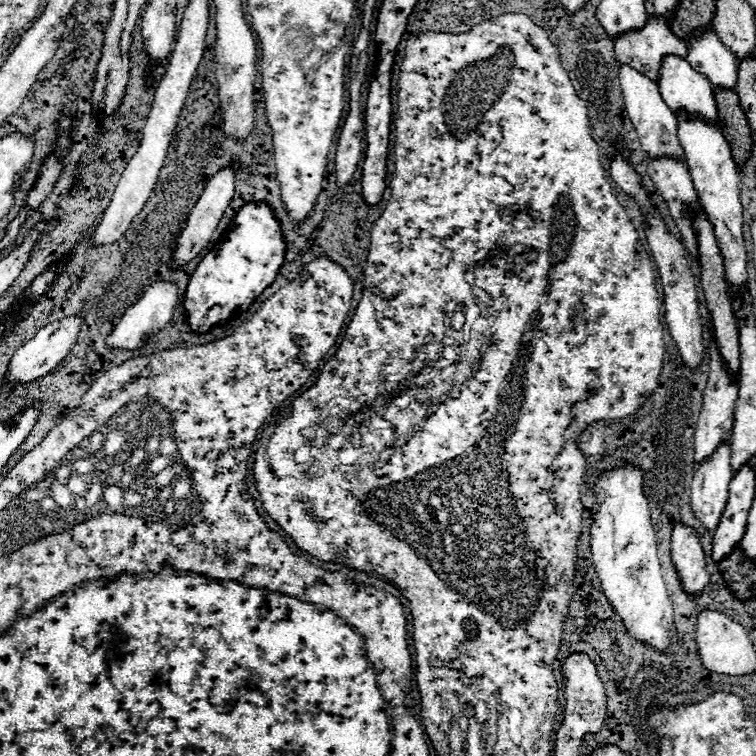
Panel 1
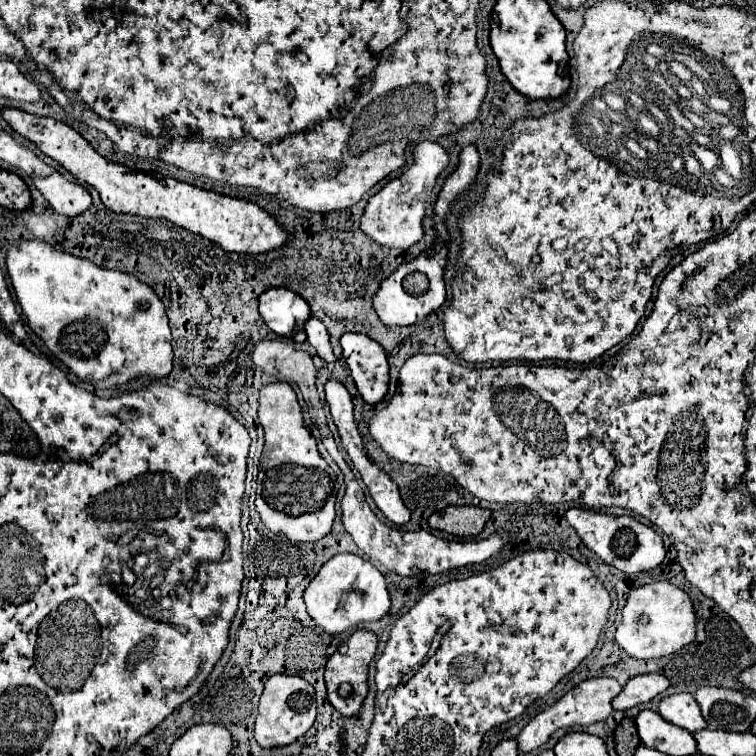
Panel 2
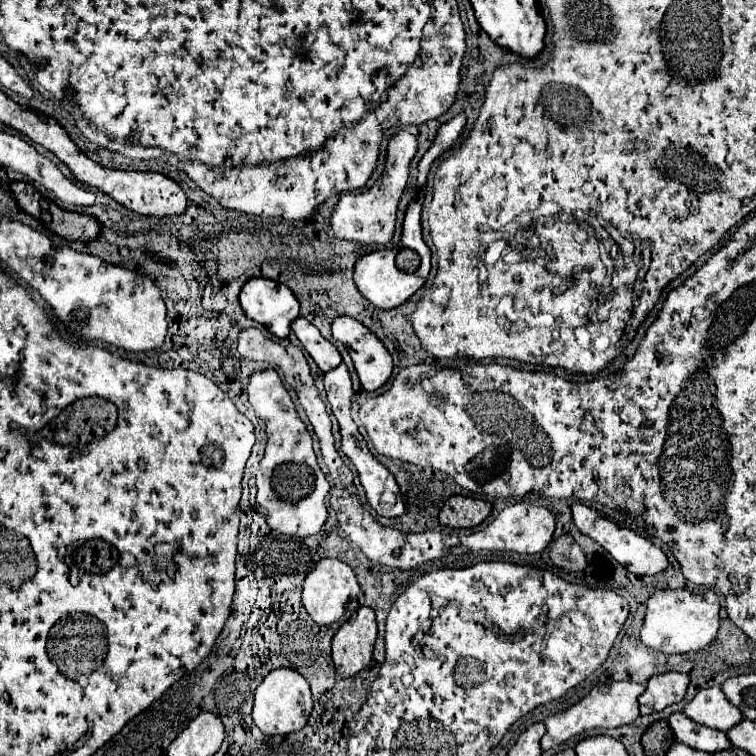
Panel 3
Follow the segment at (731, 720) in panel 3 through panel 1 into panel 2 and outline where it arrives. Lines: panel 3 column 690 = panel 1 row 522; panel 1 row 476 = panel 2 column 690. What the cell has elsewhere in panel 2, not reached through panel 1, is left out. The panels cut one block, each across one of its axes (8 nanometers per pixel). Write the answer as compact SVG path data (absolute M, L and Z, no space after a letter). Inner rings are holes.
M688 692L666 696L660 702L658 712L662 714L664 720L670 720L674 726L686 728L688 732L698 732L698 730L706 728L706 720L702 718L700 706L694 700L694 696Z

